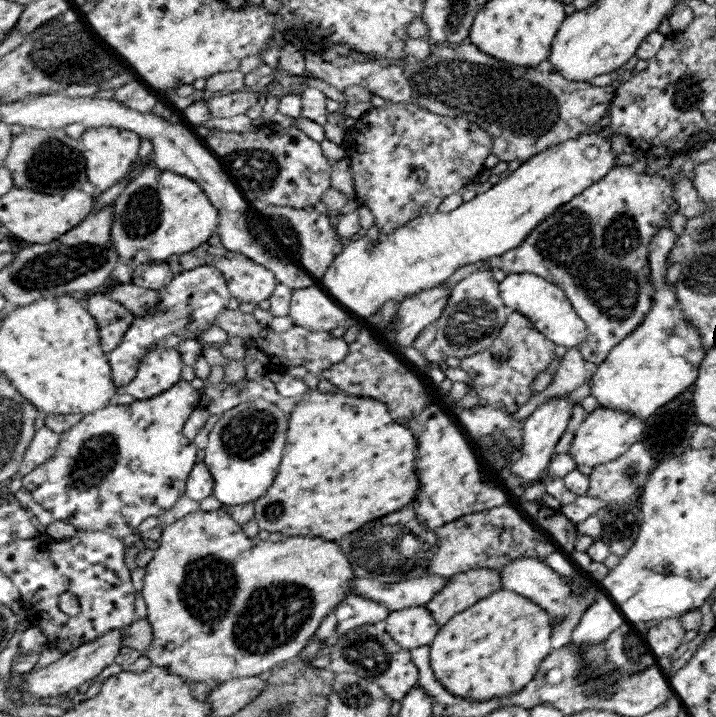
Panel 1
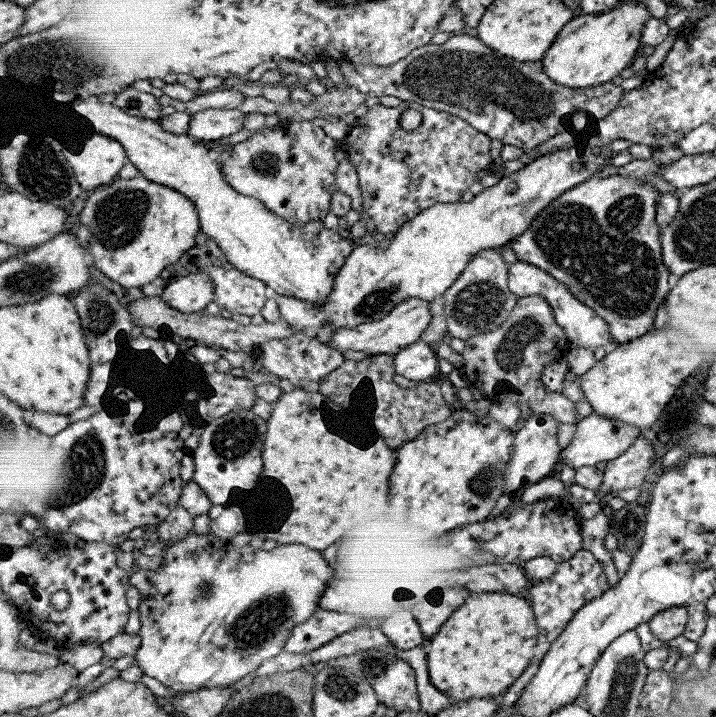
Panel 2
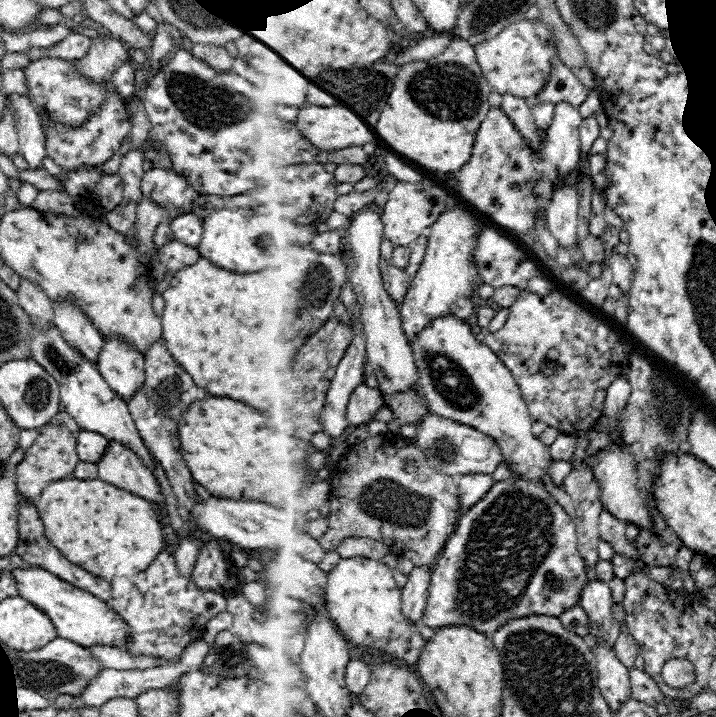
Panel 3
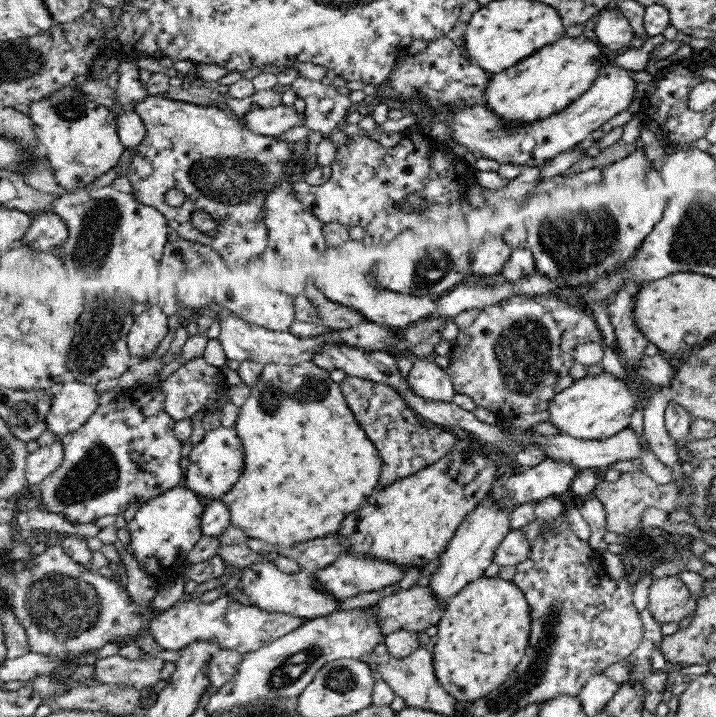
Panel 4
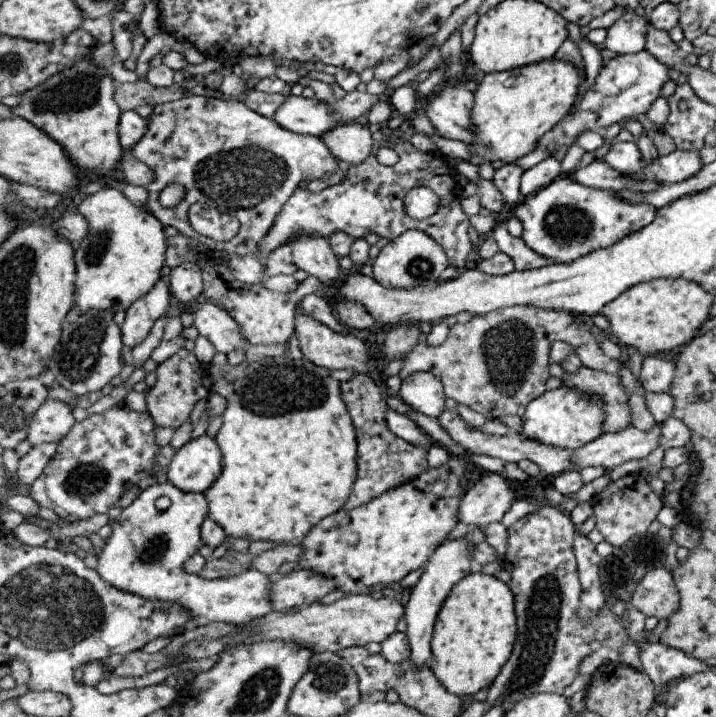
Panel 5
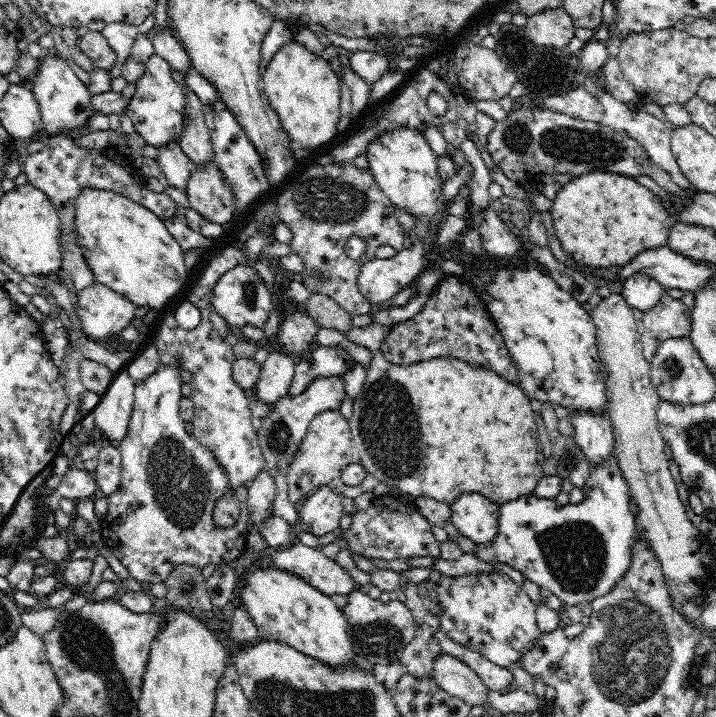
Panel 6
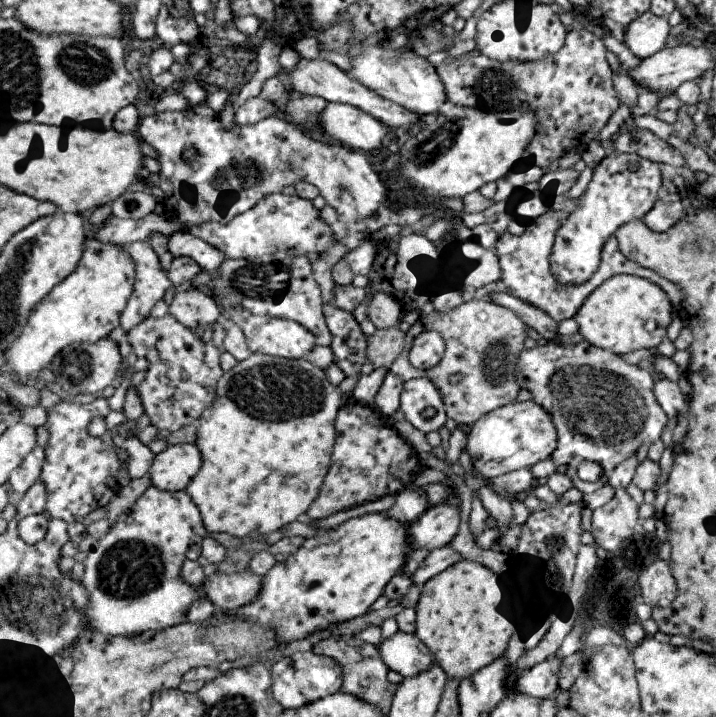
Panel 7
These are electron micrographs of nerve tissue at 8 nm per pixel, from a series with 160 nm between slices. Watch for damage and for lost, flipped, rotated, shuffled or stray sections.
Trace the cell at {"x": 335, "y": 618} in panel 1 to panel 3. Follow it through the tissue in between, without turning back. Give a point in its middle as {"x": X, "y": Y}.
{"x": 77, "y": 334}

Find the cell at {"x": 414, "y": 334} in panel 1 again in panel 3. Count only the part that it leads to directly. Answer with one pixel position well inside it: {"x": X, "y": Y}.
{"x": 390, "y": 356}

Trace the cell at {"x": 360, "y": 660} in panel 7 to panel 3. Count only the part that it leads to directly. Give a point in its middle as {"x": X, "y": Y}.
{"x": 53, "y": 455}

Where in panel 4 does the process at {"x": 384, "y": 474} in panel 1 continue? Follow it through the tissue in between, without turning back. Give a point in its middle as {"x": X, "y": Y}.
{"x": 309, "y": 465}

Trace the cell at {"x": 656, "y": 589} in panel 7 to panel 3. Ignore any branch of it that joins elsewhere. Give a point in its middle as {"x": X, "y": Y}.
{"x": 159, "y": 708}

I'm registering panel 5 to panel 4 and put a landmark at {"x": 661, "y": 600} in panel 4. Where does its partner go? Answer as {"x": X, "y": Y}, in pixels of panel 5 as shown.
{"x": 653, "y": 601}

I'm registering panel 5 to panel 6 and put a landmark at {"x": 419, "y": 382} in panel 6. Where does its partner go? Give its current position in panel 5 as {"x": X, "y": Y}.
{"x": 324, "y": 423}

